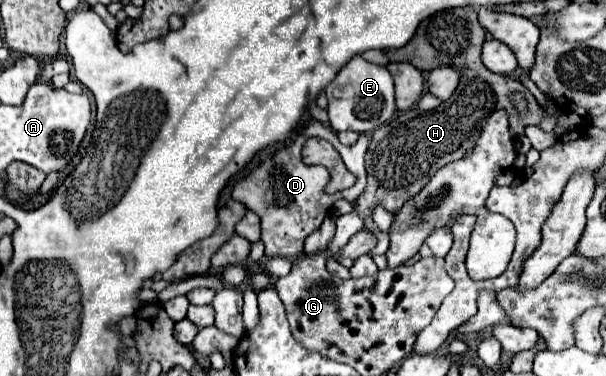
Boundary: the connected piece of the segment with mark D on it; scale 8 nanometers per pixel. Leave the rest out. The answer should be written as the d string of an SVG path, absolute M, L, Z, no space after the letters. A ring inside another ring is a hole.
M310 119L308 125L282 149L278 151L264 151L260 155L258 165L242 179L238 179L234 183L234 191L232 191L232 199L240 201L246 205L246 209L254 211L260 221L262 221L262 243L266 245L266 257L288 257L294 259L302 253L302 245L304 239L320 227L320 223L324 221L324 217L332 211L332 205L336 199L344 197L348 201L354 201L368 183L366 177L366 167L364 167L364 157L368 151L368 137L360 135L358 143L352 147L346 147L338 141L336 133L322 125L318 119ZM310 137L322 137L326 141L330 141L334 145L336 151L340 151L340 157L344 159L344 165L348 167L348 171L352 171L358 181L354 187L334 193L334 195L326 195L326 185L328 185L328 171L320 165L304 165L300 159L300 149L304 145L306 139Z

